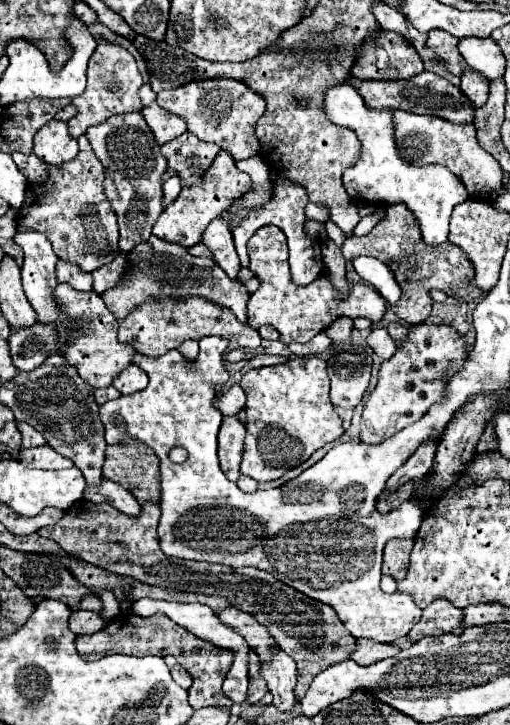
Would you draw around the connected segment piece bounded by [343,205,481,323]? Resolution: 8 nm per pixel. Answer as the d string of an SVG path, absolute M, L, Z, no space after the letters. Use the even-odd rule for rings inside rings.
M393 205L387 207L387 215L381 223L373 227L373 231L365 237L347 237L343 243L343 257L355 259L359 255L377 257L383 261L395 275L397 283L401 285L401 299L397 305L393 305L393 311L399 319L407 323L423 323L432 311L433 300L429 295L429 289L441 289L449 297L459 301L473 301L481 297L481 291L477 285L473 285L473 267L469 265L469 259L457 245L453 243L441 243L437 247L429 247L421 241L421 233L417 229L417 221L413 221L413 213L405 209L405 205Z

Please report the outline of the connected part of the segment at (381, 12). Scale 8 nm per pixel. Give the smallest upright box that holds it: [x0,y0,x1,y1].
[373,3,413,43]

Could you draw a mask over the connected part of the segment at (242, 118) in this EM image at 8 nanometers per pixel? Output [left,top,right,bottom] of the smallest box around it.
[157,79,265,161]

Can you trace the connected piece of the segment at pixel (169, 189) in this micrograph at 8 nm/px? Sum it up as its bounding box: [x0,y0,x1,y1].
[163,171,181,205]

